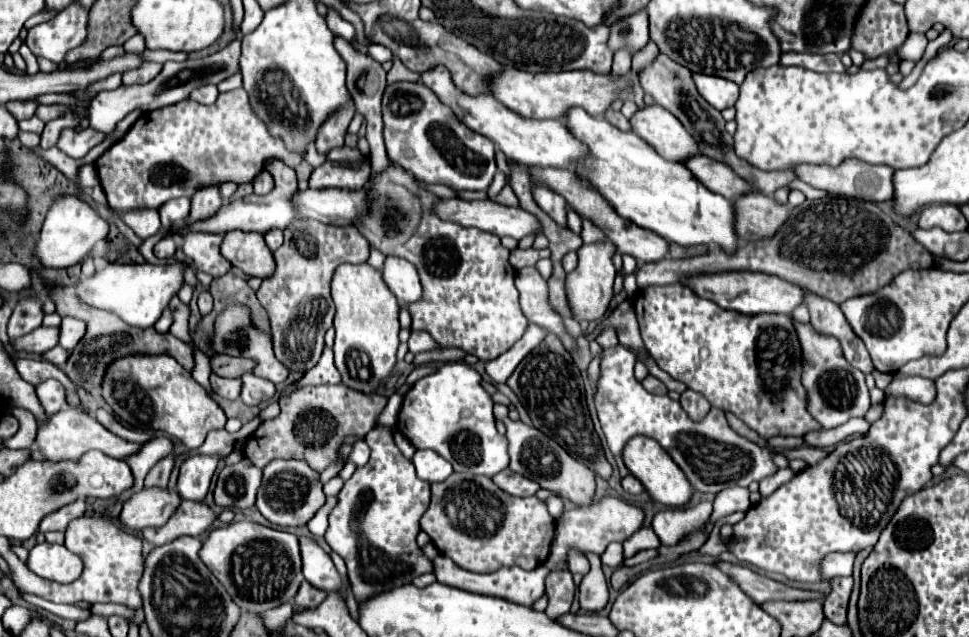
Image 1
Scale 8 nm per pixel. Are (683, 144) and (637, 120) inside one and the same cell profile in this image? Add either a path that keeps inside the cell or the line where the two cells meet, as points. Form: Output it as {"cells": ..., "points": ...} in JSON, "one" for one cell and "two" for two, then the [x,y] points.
{"cells":"one","points":[[656,125],[643,115]]}

